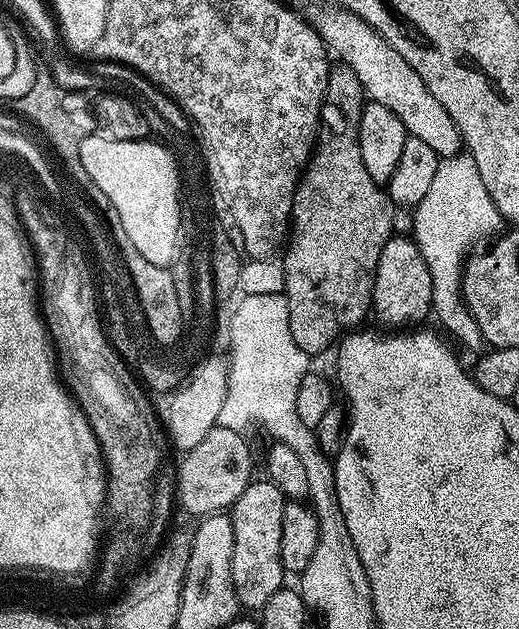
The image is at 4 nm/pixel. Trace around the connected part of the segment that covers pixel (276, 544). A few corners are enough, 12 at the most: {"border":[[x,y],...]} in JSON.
{"border":[[254,479],[232,504],[234,591],[260,611],[285,588],[284,493]]}

